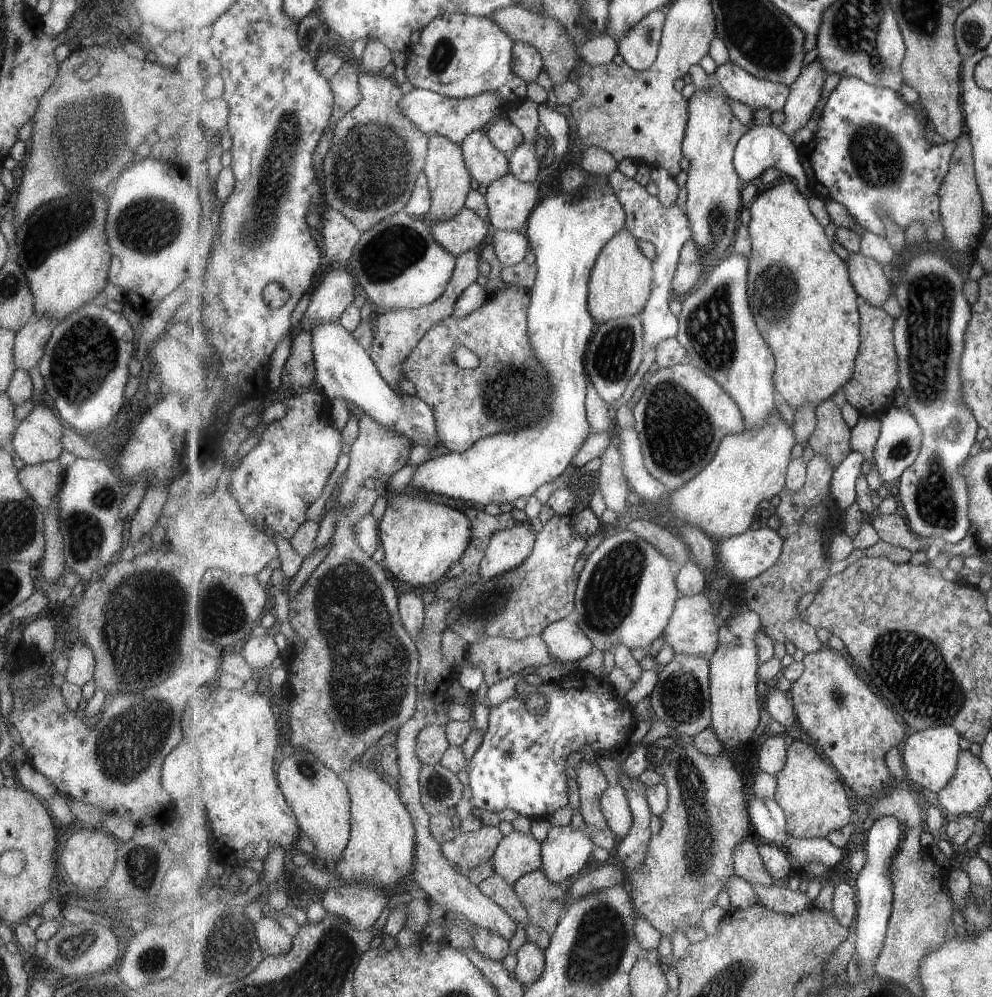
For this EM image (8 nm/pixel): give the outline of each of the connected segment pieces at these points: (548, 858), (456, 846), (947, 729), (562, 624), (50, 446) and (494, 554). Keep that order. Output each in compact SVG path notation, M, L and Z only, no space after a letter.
M561 825L548 832L542 841L541 870L554 883L574 880L577 872L585 868L597 847L589 838L590 830L575 830L573 826Z
M482 825L478 831L457 833L453 839L442 843L442 849L451 864L468 875L482 863L493 859L503 840L503 832L498 827Z
M951 725L931 727L924 731L912 731L901 752L907 772L906 778L938 794L956 776L962 751L959 746L961 737L960 731Z
M565 618L548 626L541 634L553 656L576 665L593 652L594 642L578 625L576 618Z
M46 399L35 401L32 410L17 423L8 448L25 465L55 461L61 454L61 432L64 424Z
M523 522L496 532L482 561L484 580L491 580L508 570L516 569L533 552L535 543L536 534Z

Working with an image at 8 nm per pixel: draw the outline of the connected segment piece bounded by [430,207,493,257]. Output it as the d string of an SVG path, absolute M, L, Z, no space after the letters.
M466 207L448 221L432 221L430 226L437 242L456 257L482 248L493 234L488 220Z

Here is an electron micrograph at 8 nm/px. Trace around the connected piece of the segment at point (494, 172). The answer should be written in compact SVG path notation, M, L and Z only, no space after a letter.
M474 130L462 144L472 177L489 186L510 172L510 157L493 144L488 132Z

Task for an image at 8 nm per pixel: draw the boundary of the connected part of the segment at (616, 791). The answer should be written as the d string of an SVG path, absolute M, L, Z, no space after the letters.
M618 784L610 786L604 792L602 810L617 841L627 837L633 828L634 814L632 813L627 791L623 786Z

